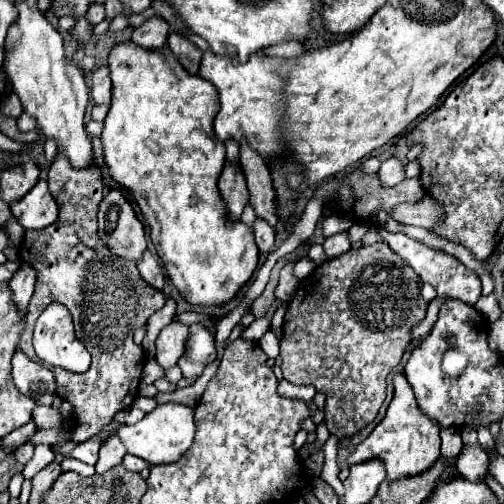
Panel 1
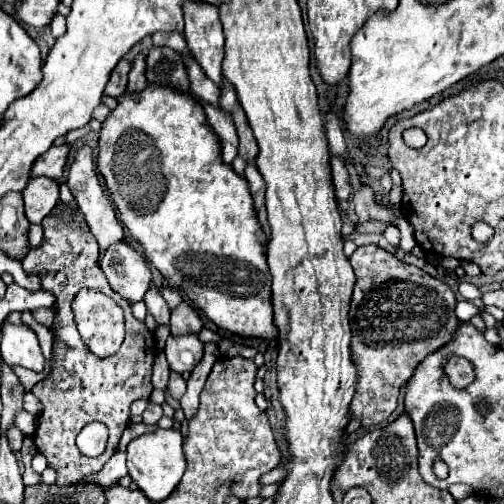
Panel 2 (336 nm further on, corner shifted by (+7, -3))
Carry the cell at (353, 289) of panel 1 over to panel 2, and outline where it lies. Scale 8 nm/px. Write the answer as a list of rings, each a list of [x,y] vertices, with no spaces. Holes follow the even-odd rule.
[[[369,244],[369,246],[357,248],[349,260],[357,276],[349,320],[351,320],[351,332],[353,332],[353,344],[351,344],[353,362],[359,370],[359,384],[357,384],[355,398],[351,402],[351,418],[361,418],[363,426],[369,428],[369,426],[377,426],[379,422],[387,420],[393,414],[393,410],[397,408],[401,386],[407,384],[417,364],[427,354],[439,350],[453,338],[461,320],[455,316],[457,298],[453,290],[447,286],[447,282],[427,274],[417,266],[411,266],[399,260],[393,252],[383,250],[377,244]]]

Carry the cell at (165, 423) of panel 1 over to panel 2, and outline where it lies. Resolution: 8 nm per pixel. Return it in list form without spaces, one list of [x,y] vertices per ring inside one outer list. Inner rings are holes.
[[[163,430],[139,436],[129,442],[127,446],[127,466],[129,476],[139,486],[139,490],[151,500],[161,502],[165,500],[179,484],[183,472],[185,472],[185,452],[183,452],[183,438],[179,430]]]

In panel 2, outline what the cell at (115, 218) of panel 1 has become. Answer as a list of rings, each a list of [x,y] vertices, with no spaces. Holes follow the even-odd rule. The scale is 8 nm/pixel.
[[[127,242],[113,244],[107,252],[103,252],[99,266],[111,288],[131,304],[141,302],[145,292],[151,288],[151,272],[145,260]]]

